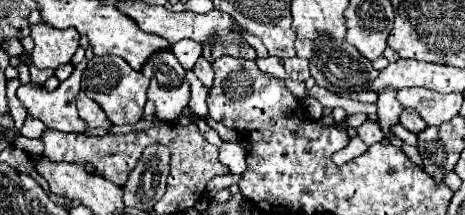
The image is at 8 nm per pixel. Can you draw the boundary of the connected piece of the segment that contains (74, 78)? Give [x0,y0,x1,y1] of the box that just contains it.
[17,64,87,132]

